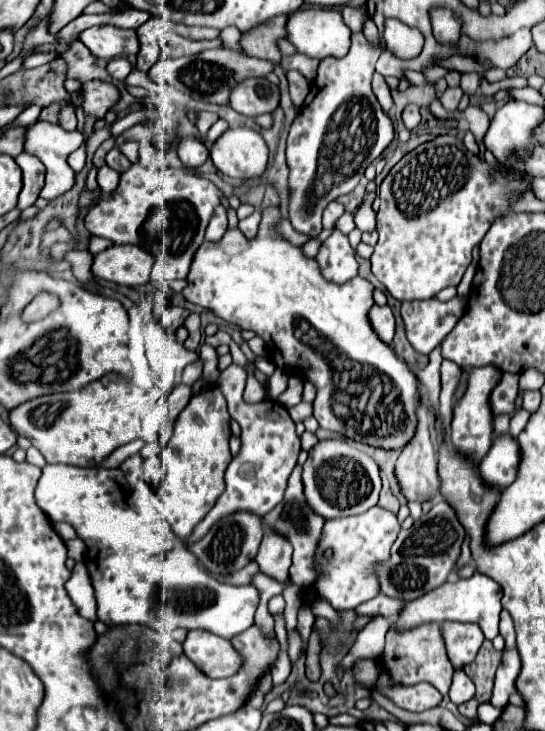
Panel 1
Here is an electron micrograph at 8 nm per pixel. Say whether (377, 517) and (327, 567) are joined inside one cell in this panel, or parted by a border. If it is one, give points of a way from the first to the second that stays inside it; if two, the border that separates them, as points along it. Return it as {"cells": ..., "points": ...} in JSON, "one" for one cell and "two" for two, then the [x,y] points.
{"cells":"one","points":[[352,540]]}

